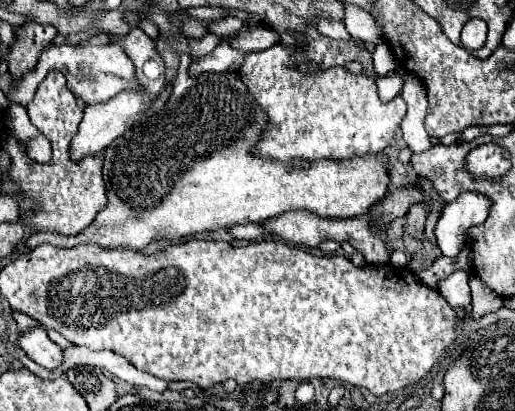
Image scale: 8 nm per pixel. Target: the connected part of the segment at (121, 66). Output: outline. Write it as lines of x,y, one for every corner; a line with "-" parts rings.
63,43
63,45
49,45
49,47
45,49
43,61
37,65
37,71
33,71
33,75
29,75
29,77
33,77
35,81
41,83
41,81
47,77
47,73
49,73
51,69
63,73
65,79
67,79
69,89
71,89
77,97
81,97
87,105
89,105
89,103
105,103
105,101
109,101
111,97
115,97
117,93
121,93
125,87
133,87
133,71
135,71
135,69
133,69
133,61
131,61
125,53
121,53
121,47
117,47
117,43
85,45
85,47
81,47
81,45
69,45
69,43

